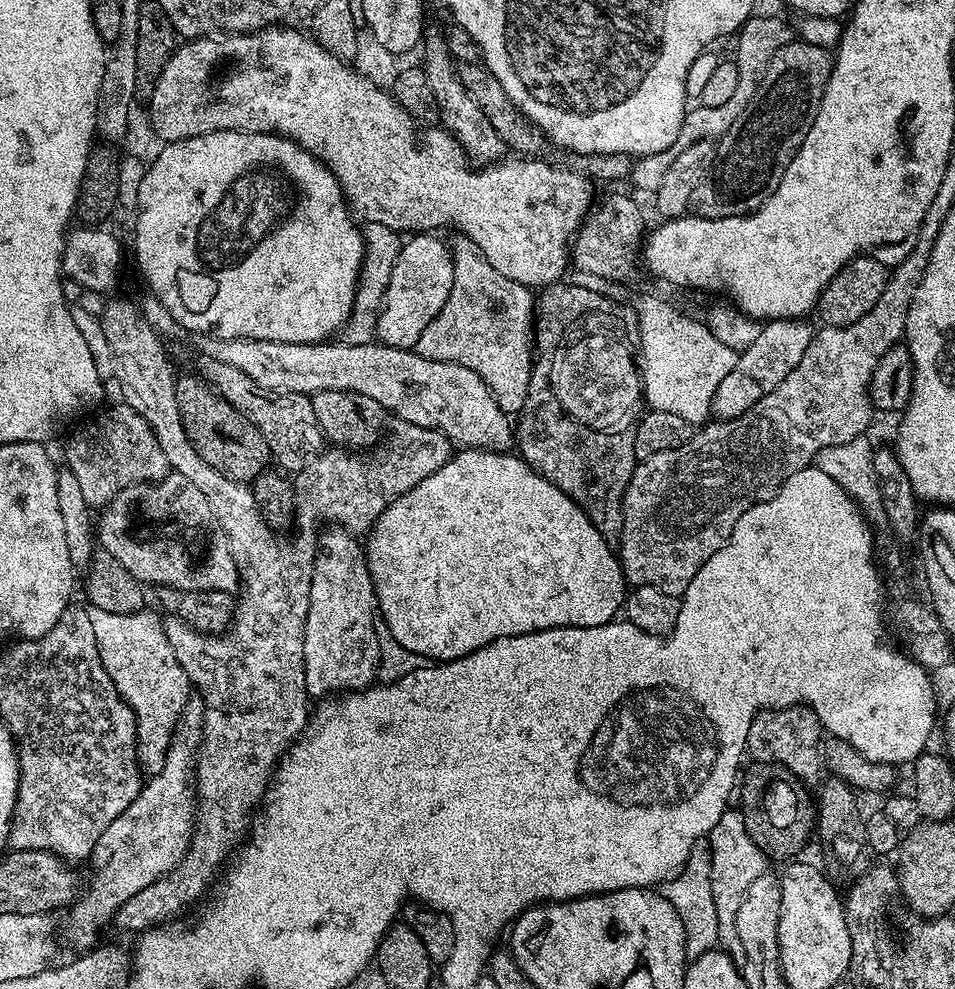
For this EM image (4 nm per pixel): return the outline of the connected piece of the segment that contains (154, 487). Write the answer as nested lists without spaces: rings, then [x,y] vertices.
[[[169,471],[168,475],[153,484],[138,484],[122,489],[98,516],[98,544],[108,552],[141,585],[173,588],[174,590],[198,590],[199,592],[235,593],[238,588],[238,569],[232,557],[232,547],[228,545],[226,534],[220,529],[210,502],[202,495],[202,490],[194,486],[182,474]]]

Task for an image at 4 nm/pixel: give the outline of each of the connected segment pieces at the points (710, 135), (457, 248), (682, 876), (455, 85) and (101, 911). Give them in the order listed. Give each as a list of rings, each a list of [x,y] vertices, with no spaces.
[[[753,14],[740,28],[735,40],[734,63],[738,70],[738,86],[734,89],[734,94],[722,106],[706,106],[705,108],[696,106],[693,107],[693,112],[692,109],[685,111],[684,121],[678,130],[678,138],[674,138],[674,142],[669,146],[667,152],[646,154],[633,159],[630,184],[633,184],[638,191],[655,194],[662,182],[662,174],[666,174],[666,170],[670,170],[670,162],[674,162],[674,158],[678,154],[682,154],[682,150],[690,150],[690,146],[694,146],[694,142],[715,141],[724,136],[726,130],[730,130],[730,126],[734,126],[734,122],[740,117],[742,110],[746,110],[746,106],[754,98],[756,88],[760,85],[760,79],[770,66],[774,54],[778,54],[778,50],[782,50],[782,46],[793,43],[794,28],[793,25],[791,28],[780,16]]]
[[[469,236],[457,237],[450,244],[454,262],[450,298],[446,298],[446,306],[438,310],[434,322],[422,330],[422,338],[418,338],[414,351],[422,358],[468,367],[484,380],[502,411],[519,414],[523,410],[534,359],[530,347],[534,340],[533,289],[506,278],[506,274],[498,274]]]
[[[707,839],[696,840],[690,846],[690,856],[682,866],[682,870],[674,878],[665,880],[659,885],[660,895],[674,906],[678,918],[682,918],[684,931],[684,945],[689,961],[697,960],[702,954],[713,951],[717,947],[716,939],[722,932],[722,925],[718,922],[718,910],[714,910],[714,890],[710,886],[710,870],[712,869],[712,847]]]
[[[429,31],[422,40],[422,67],[434,90],[434,98],[438,98],[440,124],[444,131],[449,132],[462,145],[469,160],[480,166],[497,163],[506,152],[502,138],[498,138],[498,130],[490,126],[490,118],[481,110],[478,102],[474,102],[474,98],[461,82],[457,61],[453,60],[443,35],[439,31],[431,32]]]
[[[189,699],[168,741],[162,757],[164,765],[143,781],[138,798],[102,830],[90,857],[92,877],[86,880],[86,887],[67,913],[68,940],[80,950],[91,949],[97,943],[96,935],[113,923],[116,911],[130,902],[138,890],[146,890],[146,886],[180,865],[194,831],[194,765],[203,725],[203,703]]]

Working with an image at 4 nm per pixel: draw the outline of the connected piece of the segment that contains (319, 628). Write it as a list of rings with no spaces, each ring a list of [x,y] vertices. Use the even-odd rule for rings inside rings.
[[[328,526],[319,533],[316,555],[312,557],[310,606],[306,614],[304,635],[304,673],[309,697],[328,698],[333,694],[354,692],[367,688],[377,679],[380,667],[380,638],[376,591],[370,578],[368,557],[355,535],[343,526]]]

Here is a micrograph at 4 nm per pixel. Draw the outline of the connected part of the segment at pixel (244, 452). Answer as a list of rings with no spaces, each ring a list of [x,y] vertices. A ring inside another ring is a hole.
[[[199,375],[180,376],[176,381],[176,401],[180,411],[180,421],[198,454],[207,464],[214,466],[224,476],[229,476],[232,480],[241,482],[251,482],[255,480],[259,472],[265,471],[269,467],[270,453],[262,434],[234,406],[227,404],[220,396],[220,393],[209,388]]]

